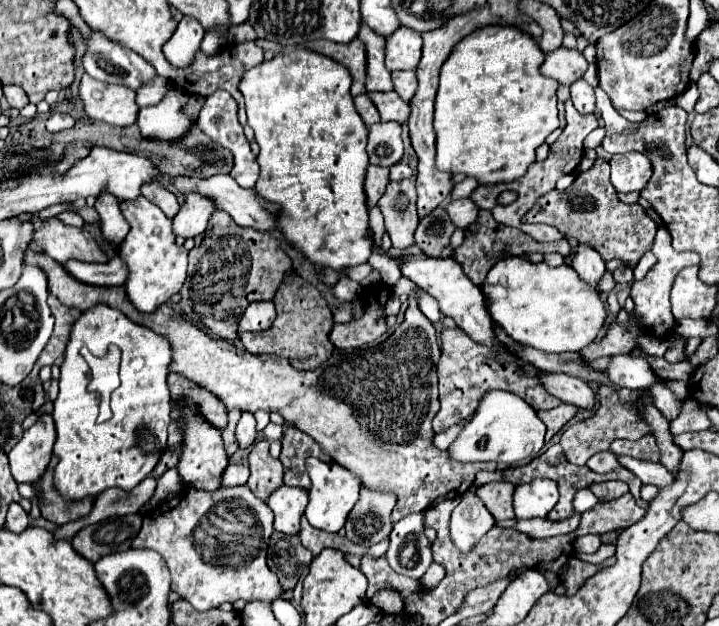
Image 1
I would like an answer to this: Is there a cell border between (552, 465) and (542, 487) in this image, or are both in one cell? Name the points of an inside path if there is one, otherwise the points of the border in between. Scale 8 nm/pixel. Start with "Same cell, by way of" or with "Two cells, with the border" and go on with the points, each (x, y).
Two cells, with the border (516, 487), (532, 482), (537, 478), (556, 480), (560, 498), (557, 505), (549, 512), (547, 518)

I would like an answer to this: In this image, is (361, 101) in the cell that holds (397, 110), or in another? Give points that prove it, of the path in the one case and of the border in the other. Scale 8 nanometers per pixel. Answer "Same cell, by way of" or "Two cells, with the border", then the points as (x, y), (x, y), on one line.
Two cells, with the border (368, 93), (369, 98), (371, 98), (373, 104), (375, 104), (377, 110), (379, 111), (380, 121)

